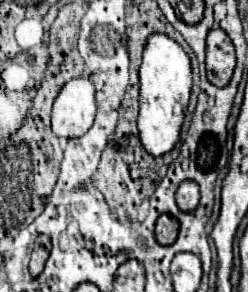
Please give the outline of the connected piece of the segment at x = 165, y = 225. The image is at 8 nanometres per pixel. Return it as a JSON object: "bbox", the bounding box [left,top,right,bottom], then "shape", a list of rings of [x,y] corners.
{"bbox":[155,215,179,245],"shape":[[[161,215],[155,225],[155,235],[161,245],[171,245],[177,239],[179,221],[173,215]]]}

